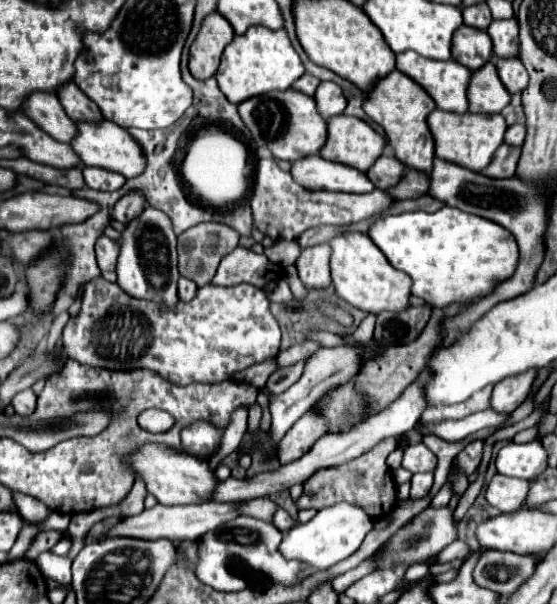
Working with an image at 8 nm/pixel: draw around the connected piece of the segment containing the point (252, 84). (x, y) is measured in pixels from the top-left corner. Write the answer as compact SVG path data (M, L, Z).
M250 27L244 35L236 35L232 43L224 49L222 61L216 73L220 91L230 103L242 103L254 95L264 95L270 91L286 91L296 79L300 79L306 69L294 51L286 29L272 31L268 27Z

